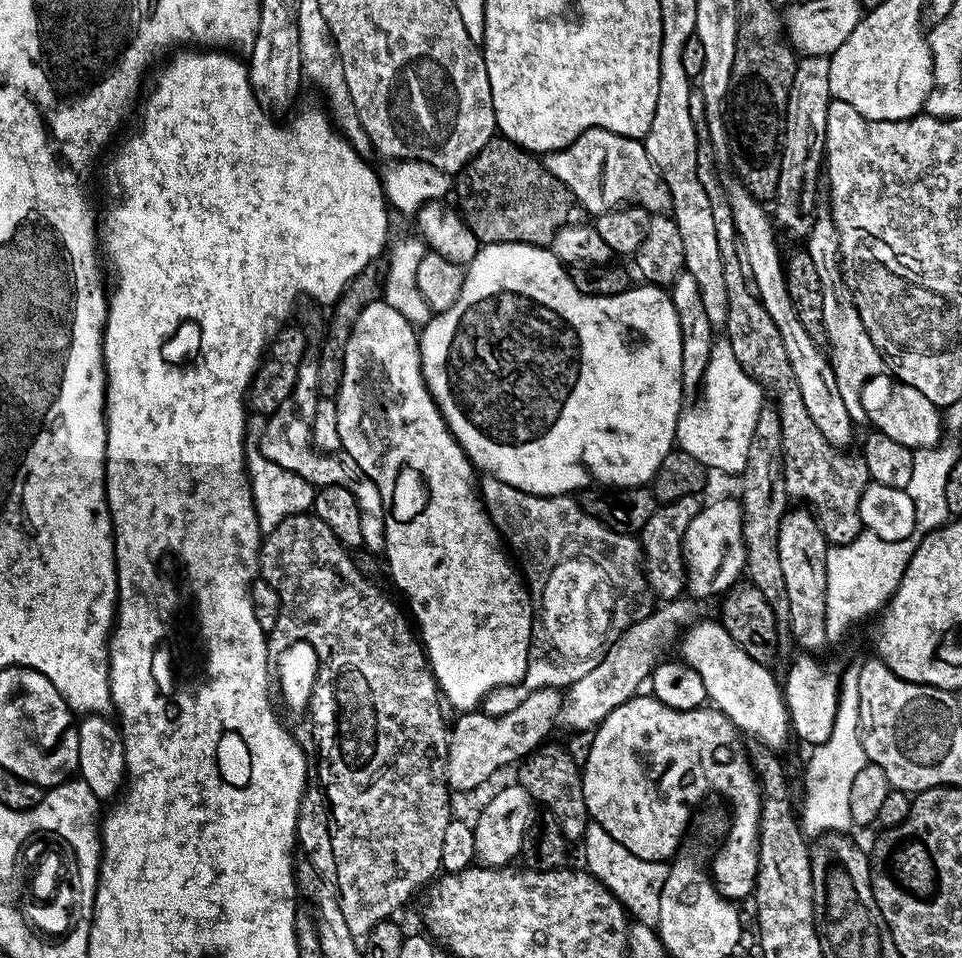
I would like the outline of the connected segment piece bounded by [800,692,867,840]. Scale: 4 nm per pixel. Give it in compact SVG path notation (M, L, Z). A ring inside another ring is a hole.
M840 692L834 726L826 743L815 745L804 764L810 770L802 770L804 780L804 804L800 810L801 832L810 840L827 834L842 834L853 825L850 806L846 802L846 782L852 774L858 774L867 763L860 740L860 699L858 692Z

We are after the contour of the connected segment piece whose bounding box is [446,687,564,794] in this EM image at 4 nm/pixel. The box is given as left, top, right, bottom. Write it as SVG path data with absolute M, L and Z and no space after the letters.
M547 687L536 689L520 706L500 717L488 717L481 710L459 713L455 717L456 725L451 725L448 741L448 787L456 794L472 792L499 768L531 756L547 741L544 739L551 734L552 727L557 727L563 704L564 696L557 689Z

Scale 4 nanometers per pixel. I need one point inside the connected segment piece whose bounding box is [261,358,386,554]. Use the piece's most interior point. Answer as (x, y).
(287, 439)

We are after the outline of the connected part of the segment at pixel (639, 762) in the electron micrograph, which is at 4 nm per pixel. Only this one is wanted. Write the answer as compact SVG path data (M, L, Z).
M637 694L632 699L622 702L622 706L610 710L610 714L591 733L591 736L592 745L588 748L588 757L582 760L582 775L584 778L582 790L584 791L584 801L586 802L588 815L598 826L602 826L603 830L606 830L606 833L610 834L611 838L614 838L615 842L620 842L622 846L630 850L631 854L637 855L638 858L671 861L681 851L680 839L683 838L684 831L688 828L688 819L694 813L692 804L697 798L698 788L700 784L710 778L712 779L712 784L720 788L719 795L732 803L732 825L729 828L727 825L726 828L728 841L725 842L724 849L713 858L712 868L710 864L712 883L720 891L721 896L725 896L726 899L733 902L740 902L743 896L751 897L753 895L756 886L756 871L758 870L758 850L756 849L756 843L758 842L758 830L760 829L760 786L756 779L756 773L752 771L752 762L748 759L748 748L746 744L740 741L742 733L740 729L735 728L730 722L727 714L718 711L715 706L705 706L703 708L695 708L689 712L679 712L678 710L670 710L670 706L658 702L656 697L651 694Z

